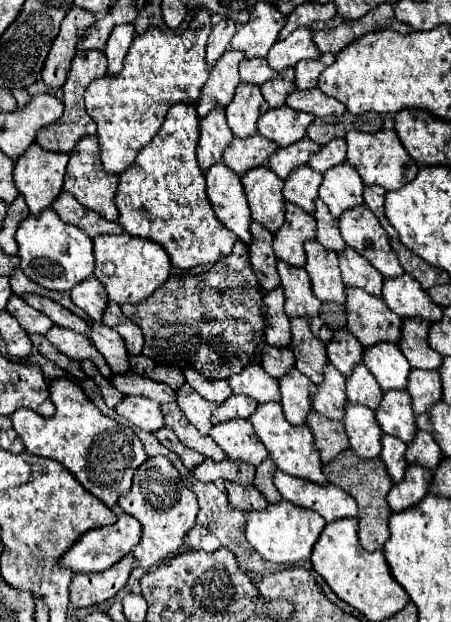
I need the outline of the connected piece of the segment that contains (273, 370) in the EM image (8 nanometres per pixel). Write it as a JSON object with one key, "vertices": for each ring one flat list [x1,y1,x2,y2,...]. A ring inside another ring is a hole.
{"vertices":[[266,345,264,351,262,351,262,367,274,379,280,379,280,377,288,375,288,371,292,371,296,367,294,353,288,347,272,347,272,345]]}

